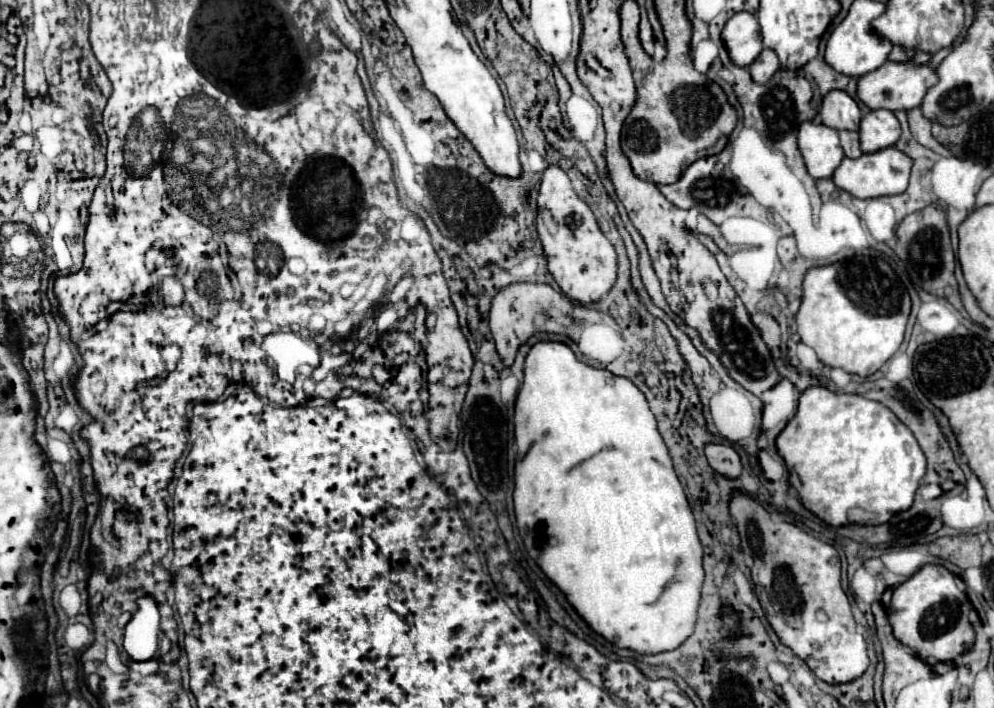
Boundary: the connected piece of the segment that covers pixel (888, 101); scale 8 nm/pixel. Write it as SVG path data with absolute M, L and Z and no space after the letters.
M884 63L880 69L866 73L858 79L858 99L870 109L888 109L888 111L908 111L920 105L928 87L936 83L934 69L916 63Z

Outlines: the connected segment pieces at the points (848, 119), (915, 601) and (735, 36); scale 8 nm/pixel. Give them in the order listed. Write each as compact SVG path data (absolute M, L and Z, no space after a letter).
M830 91L820 107L820 119L824 125L832 125L832 129L852 129L858 131L860 125L860 109L858 103L844 91Z
M926 565L916 575L912 575L908 581L900 583L894 589L888 619L894 629L894 637L900 643L908 645L920 659L936 663L936 661L954 661L958 655L966 653L974 645L974 627L968 621L968 613L970 613L968 597L956 587L952 573L942 565Z
M736 13L722 29L728 57L738 67L748 67L762 51L760 25L752 13Z

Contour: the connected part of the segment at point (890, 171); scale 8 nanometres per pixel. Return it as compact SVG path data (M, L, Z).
M888 147L870 155L862 155L858 159L848 159L848 157L842 159L840 167L832 175L832 181L836 181L838 189L844 189L858 199L898 195L898 193L904 193L908 187L910 167L912 167L912 159L908 155L904 155L896 147Z

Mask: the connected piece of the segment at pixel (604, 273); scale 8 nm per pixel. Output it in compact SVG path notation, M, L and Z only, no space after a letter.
M550 165L542 173L538 193L538 231L548 257L550 273L564 295L578 303L594 303L612 289L618 269L616 251L600 231L586 201L574 193L568 175L558 165Z

